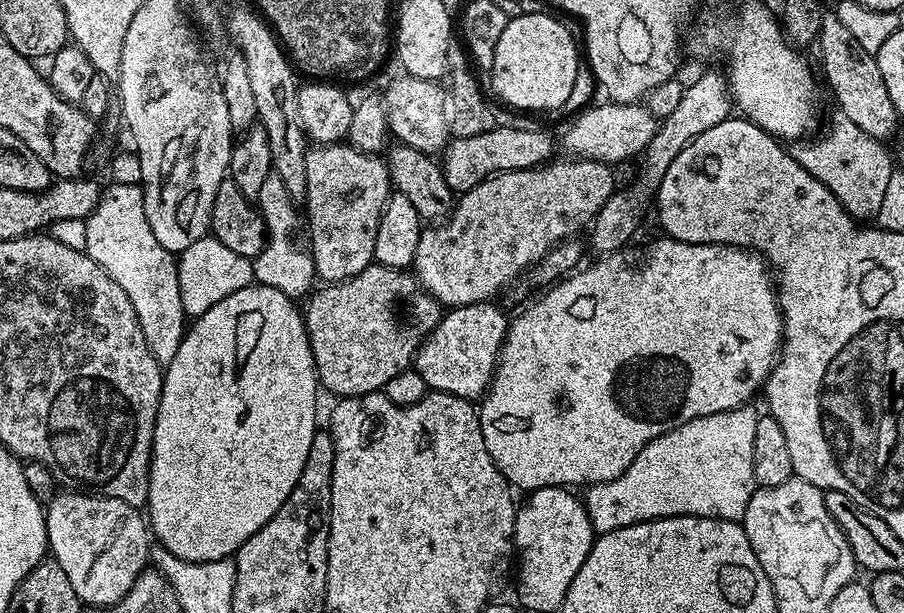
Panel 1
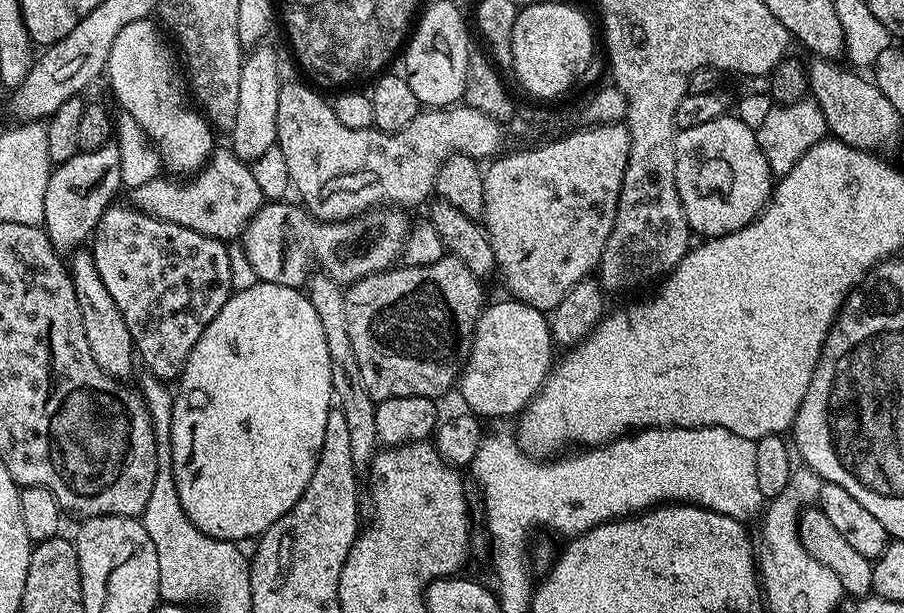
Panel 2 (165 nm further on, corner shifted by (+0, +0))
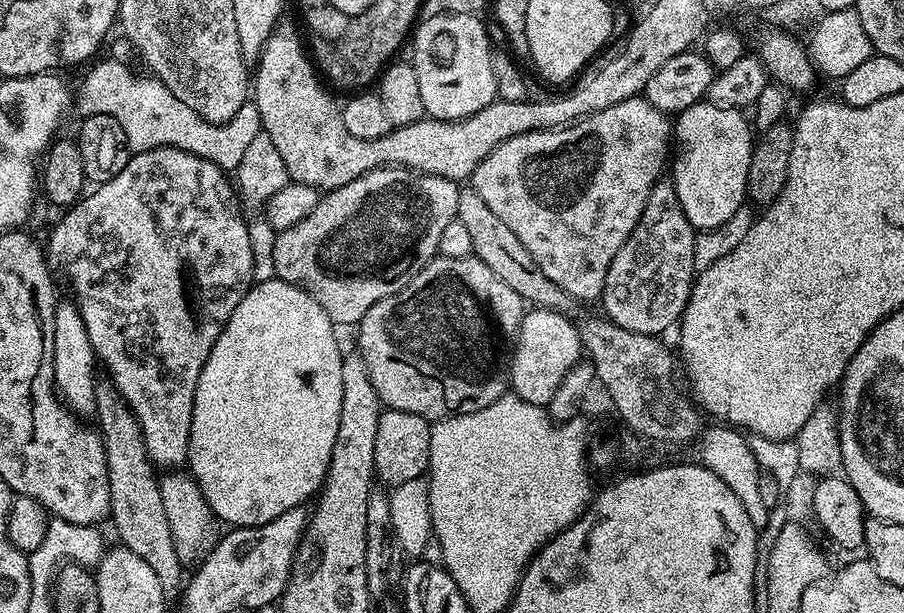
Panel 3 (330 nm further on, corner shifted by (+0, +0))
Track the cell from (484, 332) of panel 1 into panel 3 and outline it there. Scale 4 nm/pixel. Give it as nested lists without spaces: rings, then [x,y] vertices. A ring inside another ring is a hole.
[[[533,307],[524,313],[510,357],[510,388],[526,402],[547,406],[567,372],[582,360],[579,330],[566,317],[550,308]]]

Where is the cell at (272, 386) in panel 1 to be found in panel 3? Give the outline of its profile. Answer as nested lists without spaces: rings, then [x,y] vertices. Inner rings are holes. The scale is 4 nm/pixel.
[[[267,280],[261,284],[253,283],[248,293],[234,306],[234,314],[226,322],[222,334],[218,334],[218,342],[214,342],[214,350],[210,350],[210,358],[206,358],[206,366],[202,366],[202,374],[198,378],[198,386],[194,390],[194,410],[190,428],[190,446],[188,447],[187,471],[202,490],[210,510],[217,521],[228,526],[249,528],[266,522],[274,522],[278,514],[286,514],[286,510],[299,508],[311,501],[319,493],[324,476],[330,466],[330,454],[334,450],[334,438],[338,438],[338,418],[342,410],[342,362],[344,356],[340,352],[340,344],[336,341],[337,329],[334,327],[326,310],[314,302],[308,293],[287,284],[285,280]]]

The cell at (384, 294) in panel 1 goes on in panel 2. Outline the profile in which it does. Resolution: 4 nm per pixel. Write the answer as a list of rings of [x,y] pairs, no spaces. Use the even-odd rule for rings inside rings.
[[[448,254],[443,260],[434,262],[430,266],[418,266],[417,268],[393,266],[386,272],[375,272],[356,281],[347,289],[344,301],[346,302],[346,322],[350,330],[350,342],[354,346],[354,358],[358,358],[358,370],[362,374],[362,382],[366,382],[366,390],[372,395],[373,400],[379,402],[386,398],[410,398],[411,396],[441,398],[440,396],[446,395],[451,388],[453,391],[457,387],[465,359],[472,350],[476,323],[486,307],[484,288],[480,284],[483,284],[481,277],[474,275],[456,256]]]

